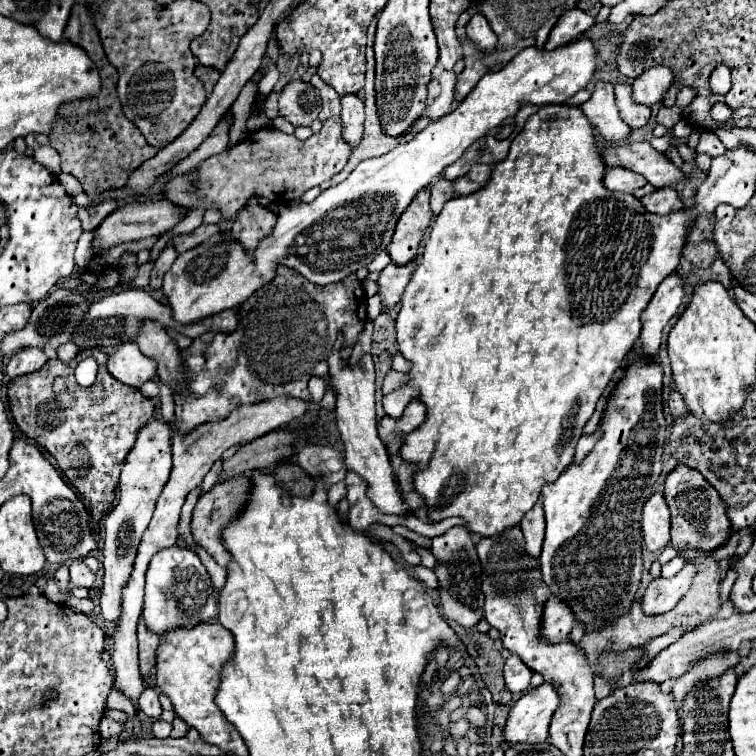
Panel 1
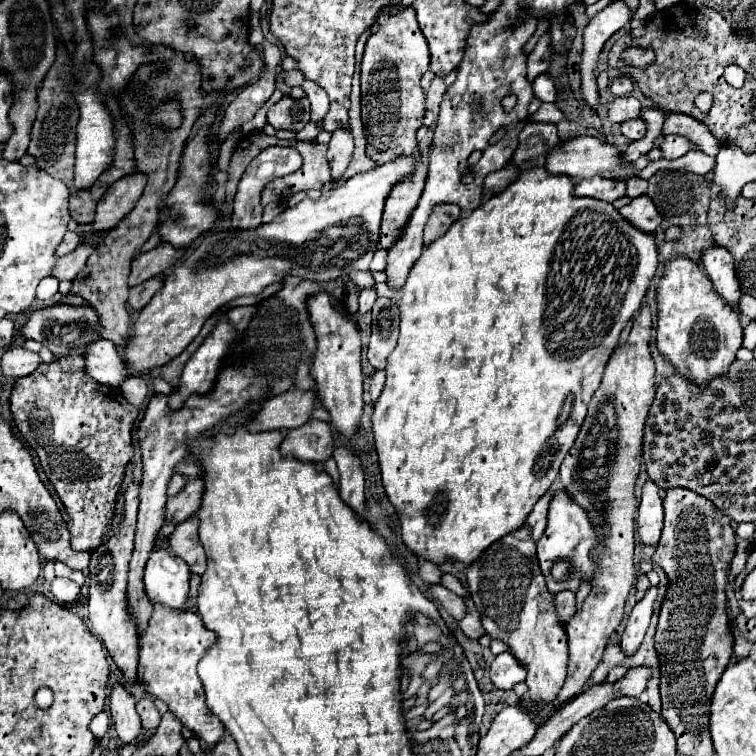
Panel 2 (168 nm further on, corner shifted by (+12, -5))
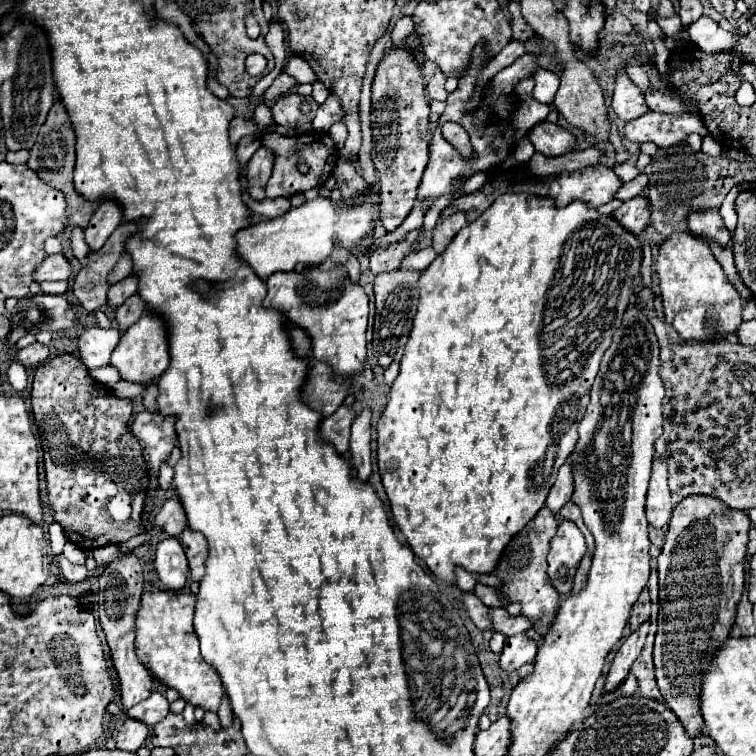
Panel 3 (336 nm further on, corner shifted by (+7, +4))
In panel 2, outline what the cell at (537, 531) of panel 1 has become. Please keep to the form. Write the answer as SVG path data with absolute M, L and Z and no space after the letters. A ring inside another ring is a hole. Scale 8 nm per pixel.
M548 491L544 497L538 499L538 503L534 505L534 511L530 513L530 517L526 519L526 525L532 527L532 537L538 541L546 529L546 519L548 519L548 505L554 497L554 491Z

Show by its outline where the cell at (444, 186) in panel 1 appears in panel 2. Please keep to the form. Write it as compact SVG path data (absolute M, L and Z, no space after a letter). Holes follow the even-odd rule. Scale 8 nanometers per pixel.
M458 205L436 207L428 219L426 229L424 229L424 245L430 245L438 237L442 237L456 219L460 219L460 207Z

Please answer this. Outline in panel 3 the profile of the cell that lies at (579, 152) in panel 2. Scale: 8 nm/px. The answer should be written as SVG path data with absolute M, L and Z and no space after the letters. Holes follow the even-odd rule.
M549 122L535 124L527 136L533 142L535 150L545 156L563 156L575 150L577 146L575 134L561 128L559 124L549 124Z

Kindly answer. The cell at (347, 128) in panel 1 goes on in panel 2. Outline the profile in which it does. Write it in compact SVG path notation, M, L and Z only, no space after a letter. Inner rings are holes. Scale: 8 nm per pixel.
M336 129L332 133L332 141L328 143L328 161L330 161L330 171L332 171L332 181L342 179L350 159L352 159L352 149L354 141L348 129Z

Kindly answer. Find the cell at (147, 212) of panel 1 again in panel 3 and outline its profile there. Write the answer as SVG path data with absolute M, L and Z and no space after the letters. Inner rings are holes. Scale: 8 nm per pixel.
M53 254L43 260L33 278L37 282L45 282L45 280L69 280L69 276L71 276L71 262L63 254Z

